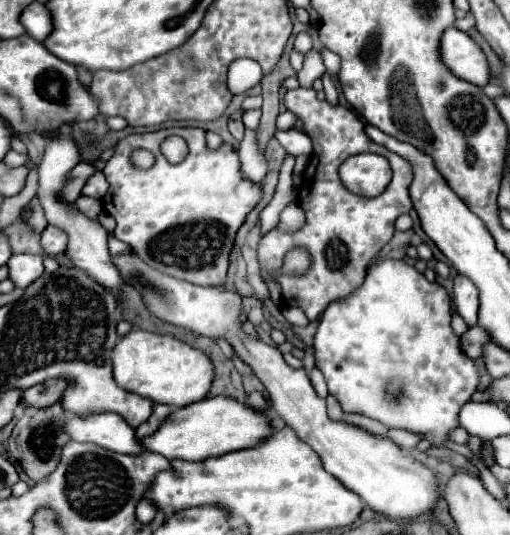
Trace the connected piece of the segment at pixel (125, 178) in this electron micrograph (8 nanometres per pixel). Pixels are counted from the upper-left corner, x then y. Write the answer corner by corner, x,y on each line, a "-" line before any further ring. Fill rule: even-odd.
163,128
149,134
131,134
115,146
115,154
107,162
103,174
107,176
109,190
103,196
101,204
105,212
109,212
117,222
115,236
127,242
145,264
167,276
197,286
221,286
225,282
235,232
261,198
259,184
253,184
241,176
239,156
231,146
223,144
217,150
207,150
205,132
201,128
-
171,134
185,138
189,146
187,158
179,164
169,164
161,154
161,142
-
137,148
145,148
155,156
155,164
149,170
141,170
131,164
131,152

